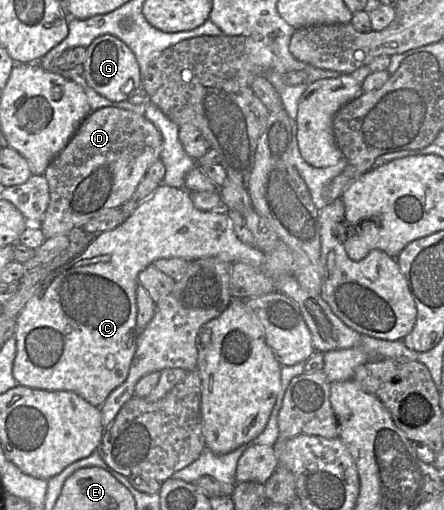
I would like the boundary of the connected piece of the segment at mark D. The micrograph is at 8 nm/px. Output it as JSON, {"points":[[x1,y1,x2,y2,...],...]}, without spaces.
{"points":[[113,106,91,111,43,174,49,185,50,201,39,227,46,239,75,233,104,210,119,208,129,201,150,165,160,159,162,146,159,130,142,115]]}

